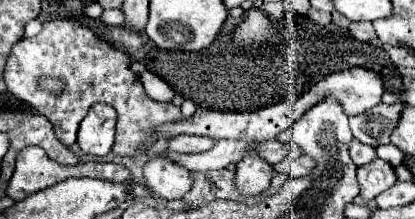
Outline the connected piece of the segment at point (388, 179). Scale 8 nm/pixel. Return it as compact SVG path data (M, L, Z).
M375 159L357 169L357 181L361 185L359 195L365 201L369 201L369 199L375 199L385 189L389 189L397 181L397 175L393 165L387 165L387 161L383 159Z

